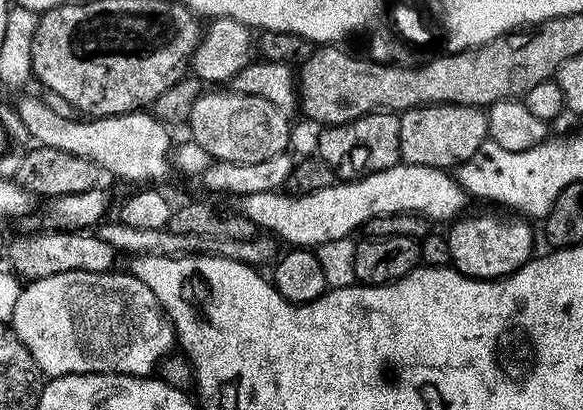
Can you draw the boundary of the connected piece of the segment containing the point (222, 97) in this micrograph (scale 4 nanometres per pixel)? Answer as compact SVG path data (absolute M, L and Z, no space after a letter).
M203 93L191 108L188 119L189 137L198 142L211 159L236 164L260 164L260 160L287 153L291 119L282 114L276 104L268 104L268 100L260 100L260 96L225 93Z

